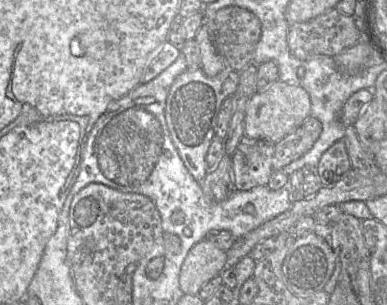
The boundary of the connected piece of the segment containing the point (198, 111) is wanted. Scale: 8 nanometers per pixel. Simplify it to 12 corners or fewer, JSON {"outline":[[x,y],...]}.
{"outline":[[184,71],[165,106],[172,141],[193,178],[239,73]]}

